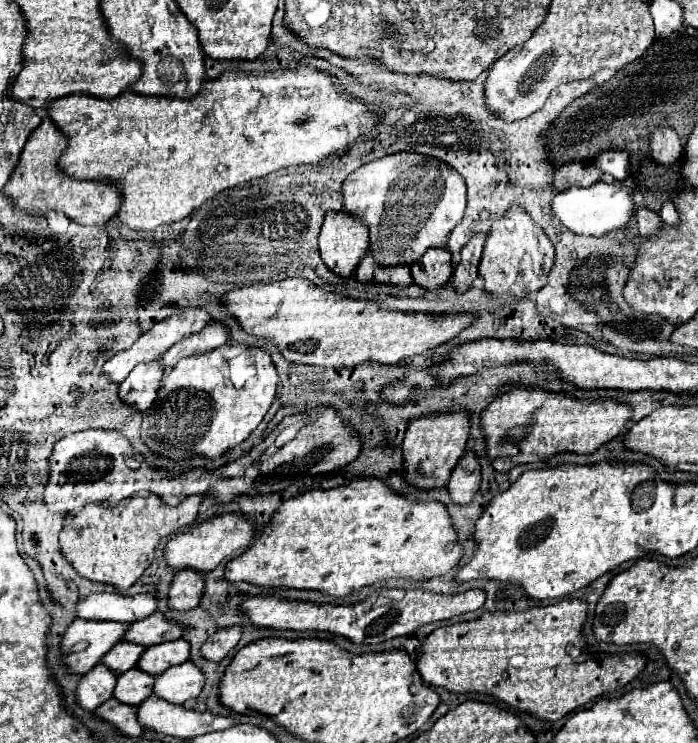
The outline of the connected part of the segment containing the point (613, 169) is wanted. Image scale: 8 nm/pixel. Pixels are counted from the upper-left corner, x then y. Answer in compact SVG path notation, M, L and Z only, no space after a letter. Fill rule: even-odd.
M609 150L601 152L595 160L595 166L603 172L605 178L625 180L629 176L629 156L625 150Z

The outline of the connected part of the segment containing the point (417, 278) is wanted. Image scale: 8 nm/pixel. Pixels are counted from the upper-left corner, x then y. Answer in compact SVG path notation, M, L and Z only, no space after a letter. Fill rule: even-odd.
M429 248L429 252L411 266L413 282L425 290L437 290L445 286L453 274L451 254L443 248Z

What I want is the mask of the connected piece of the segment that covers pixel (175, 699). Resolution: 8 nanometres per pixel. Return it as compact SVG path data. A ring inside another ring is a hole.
M191 662L167 668L163 674L155 676L153 696L169 700L171 704L185 704L195 700L203 690L203 674Z

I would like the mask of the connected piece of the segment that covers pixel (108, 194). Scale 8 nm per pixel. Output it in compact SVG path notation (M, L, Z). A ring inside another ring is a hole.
M45 118L41 126L37 126L27 144L23 146L23 152L19 156L19 162L9 178L9 182L3 186L3 194L13 200L21 210L33 214L33 216L45 216L49 210L63 212L69 220L77 224L105 224L121 206L121 192L115 184L109 182L83 182L69 178L67 174L59 172L57 158L61 156L61 150L65 148L65 136L57 130L57 126Z

